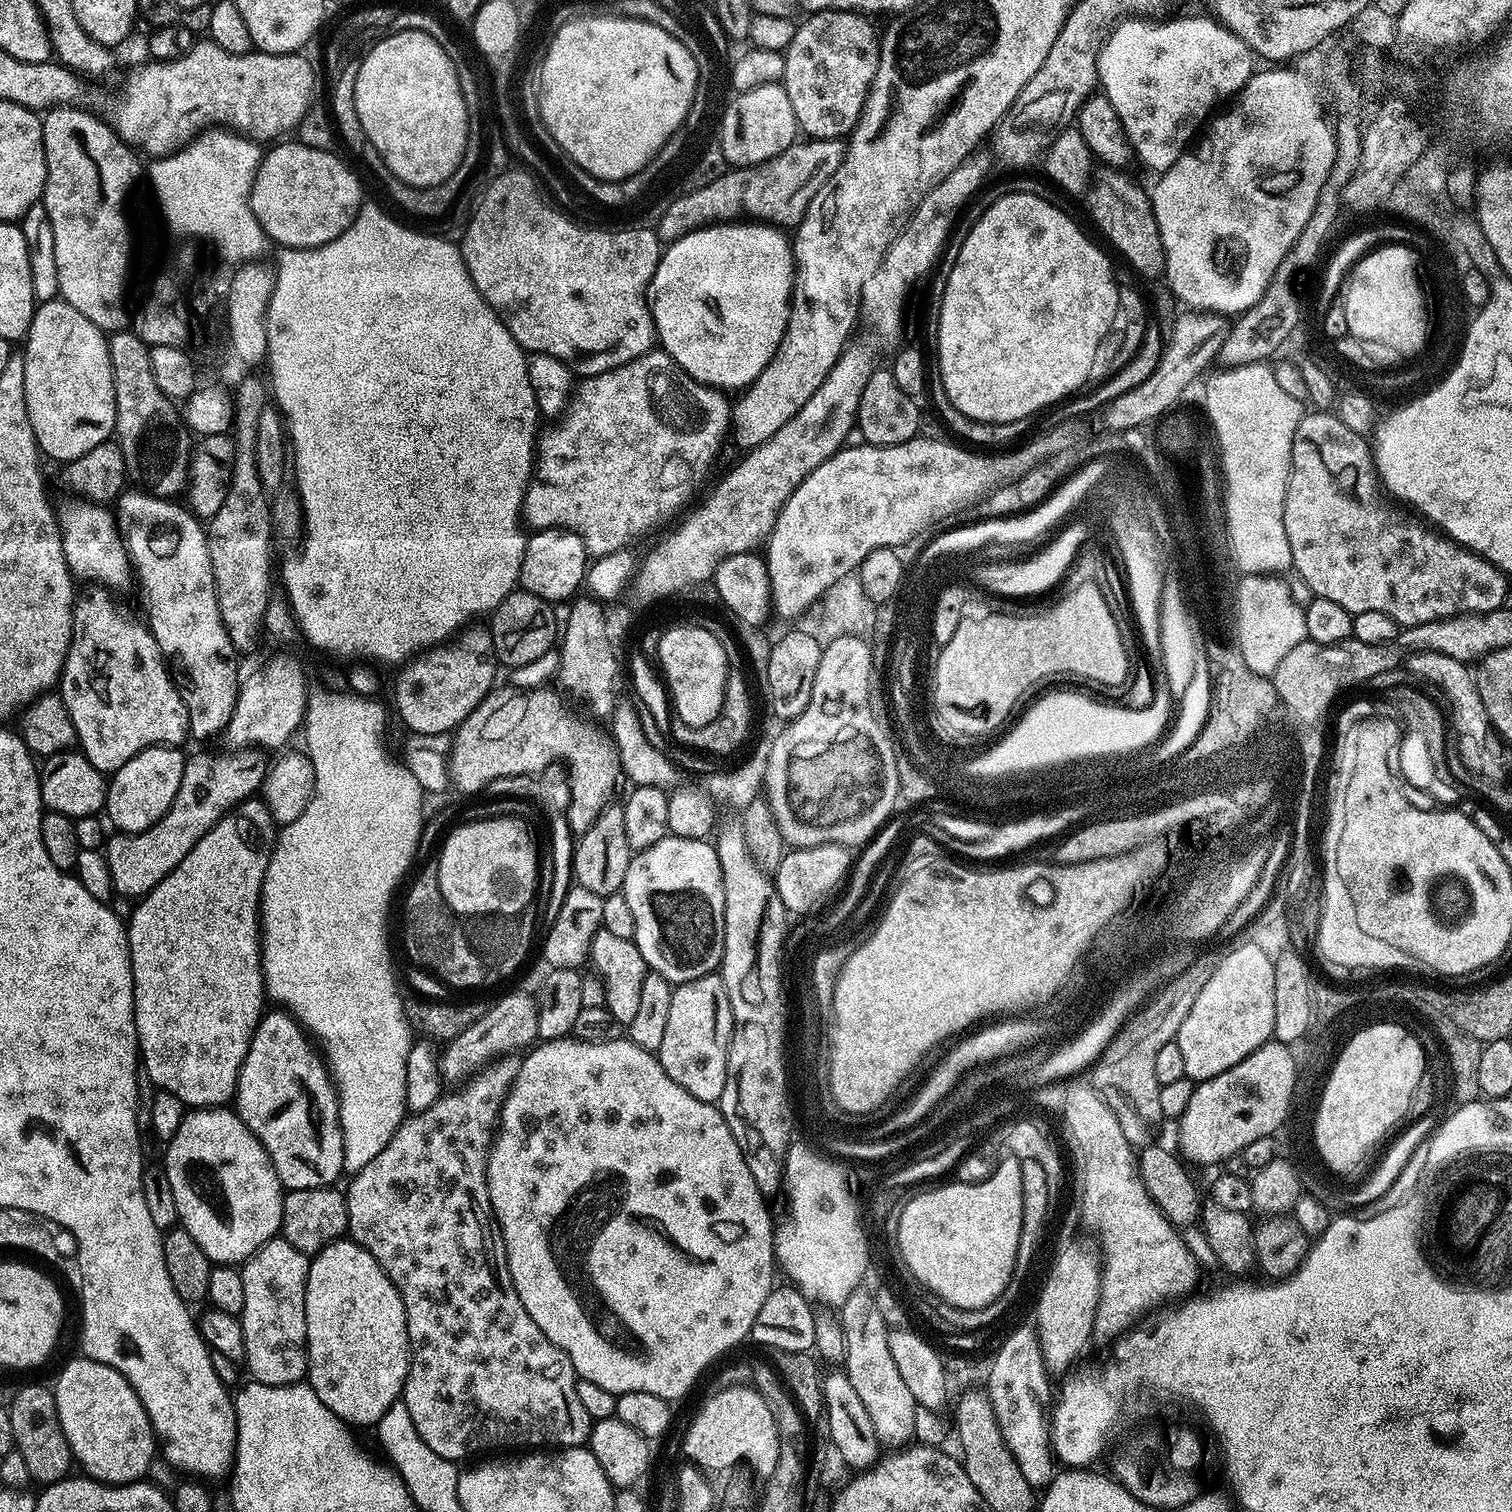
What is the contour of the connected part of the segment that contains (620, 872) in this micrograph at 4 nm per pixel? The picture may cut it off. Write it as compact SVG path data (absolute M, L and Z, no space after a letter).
M610 802L598 814L598 818L594 818L594 826L590 826L590 830L579 833L578 839L575 841L572 860L575 883L579 887L603 897L621 891L624 887L626 870L630 866L633 855L634 850L630 846L630 842L626 842L624 805L620 802Z

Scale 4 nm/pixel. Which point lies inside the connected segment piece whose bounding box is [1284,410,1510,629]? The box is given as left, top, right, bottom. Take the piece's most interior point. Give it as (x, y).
(1349, 545)

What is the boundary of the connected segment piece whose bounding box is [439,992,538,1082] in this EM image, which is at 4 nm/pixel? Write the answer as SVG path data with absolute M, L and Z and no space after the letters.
M512 992L509 996L502 997L493 1008L485 1010L482 1018L474 1022L474 1026L462 1030L462 1034L458 1034L443 1045L444 1052L442 1048L442 1055L439 1057L440 1074L448 1082L467 1081L485 1066L505 1056L519 1053L521 1051L519 1048L527 1049L537 1039L537 1030L538 1014L535 999L524 992Z

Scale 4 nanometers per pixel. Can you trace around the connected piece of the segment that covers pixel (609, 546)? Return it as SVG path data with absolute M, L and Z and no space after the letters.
M663 350L647 352L601 376L581 379L562 424L539 437L534 479L524 495L523 519L536 530L565 528L578 534L592 558L627 549L635 536L683 504L696 476L711 462L720 438L730 428L730 402L722 396L681 372Z

